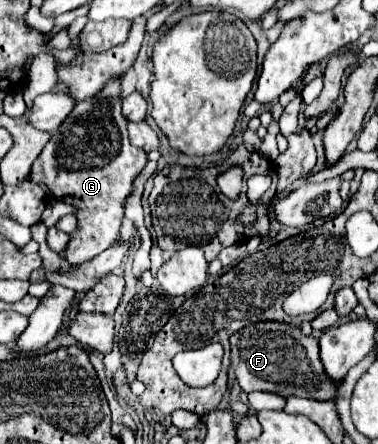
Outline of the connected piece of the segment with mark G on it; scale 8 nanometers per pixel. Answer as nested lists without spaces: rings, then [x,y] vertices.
[[[120,79],[106,85],[102,95],[80,101],[66,123],[52,131],[50,143],[42,149],[30,171],[34,183],[46,183],[56,199],[64,199],[78,209],[78,231],[70,235],[66,261],[84,263],[102,253],[118,239],[122,223],[122,203],[132,191],[132,179],[148,163],[146,153],[132,147],[120,103]]]

